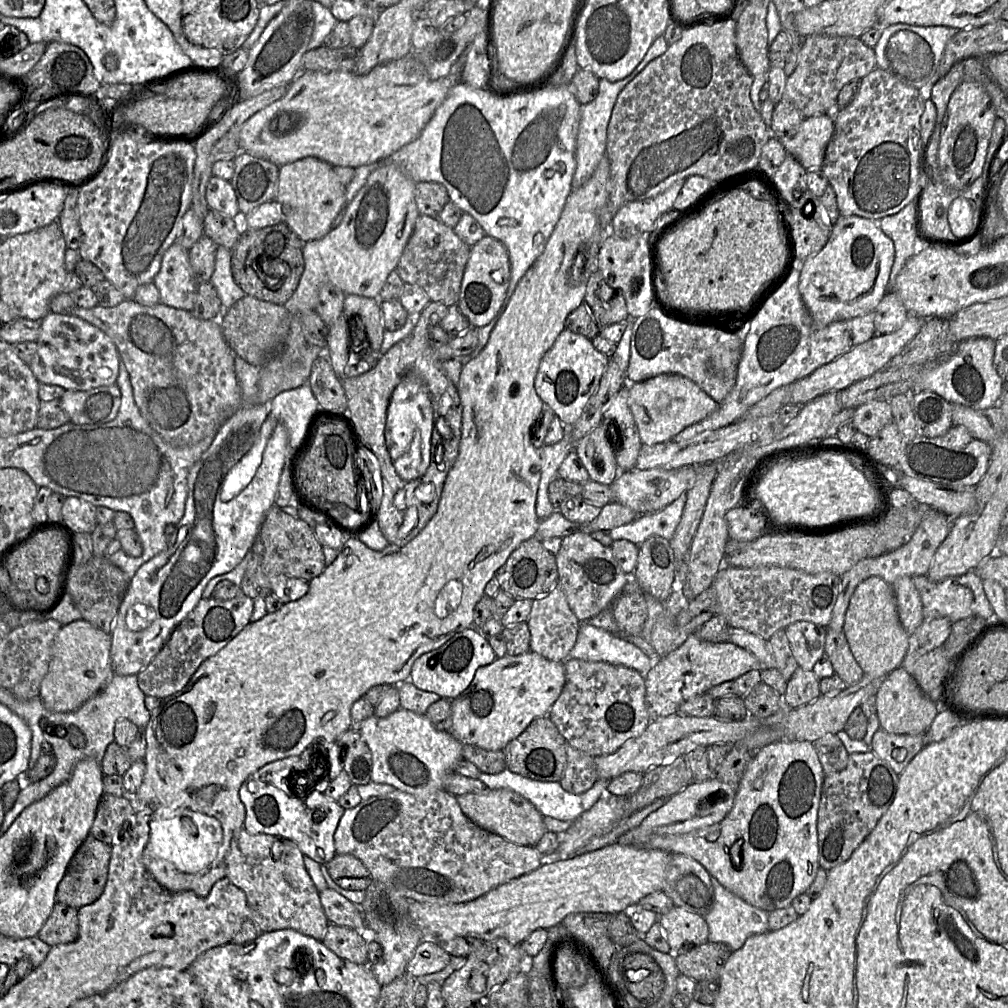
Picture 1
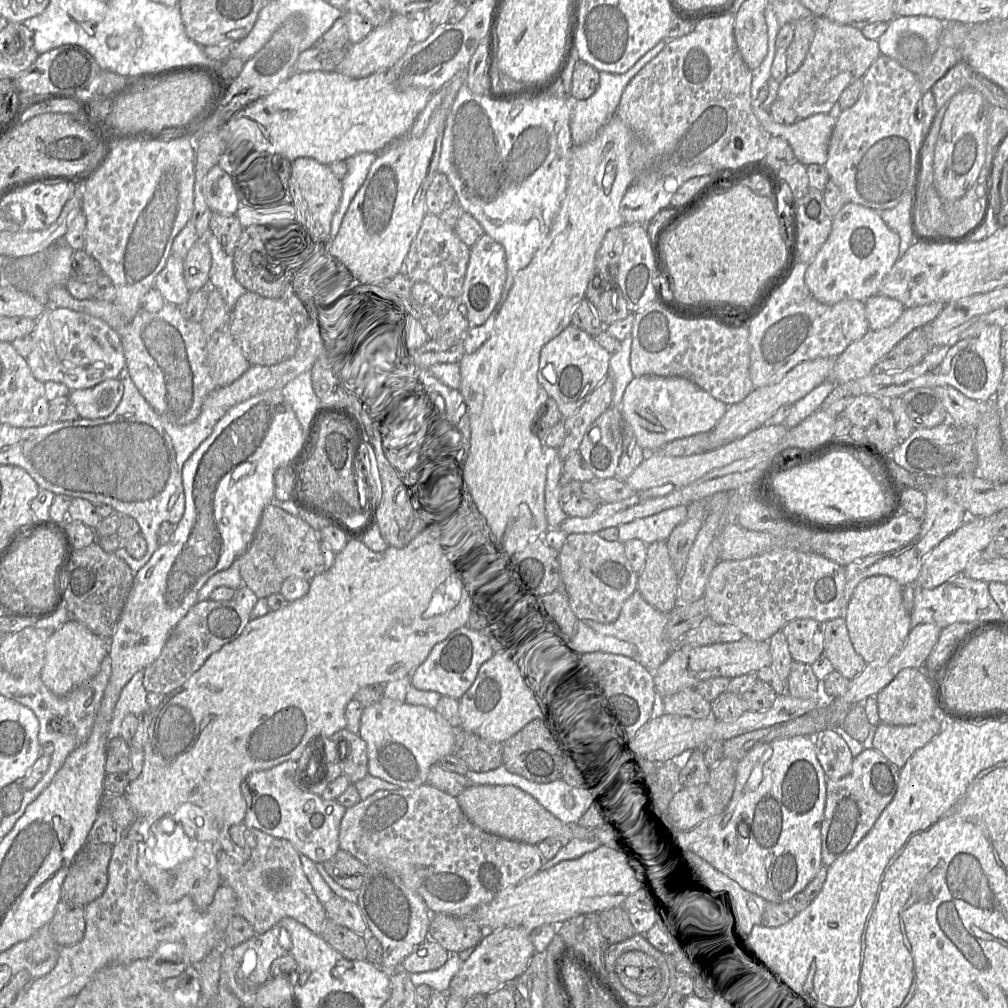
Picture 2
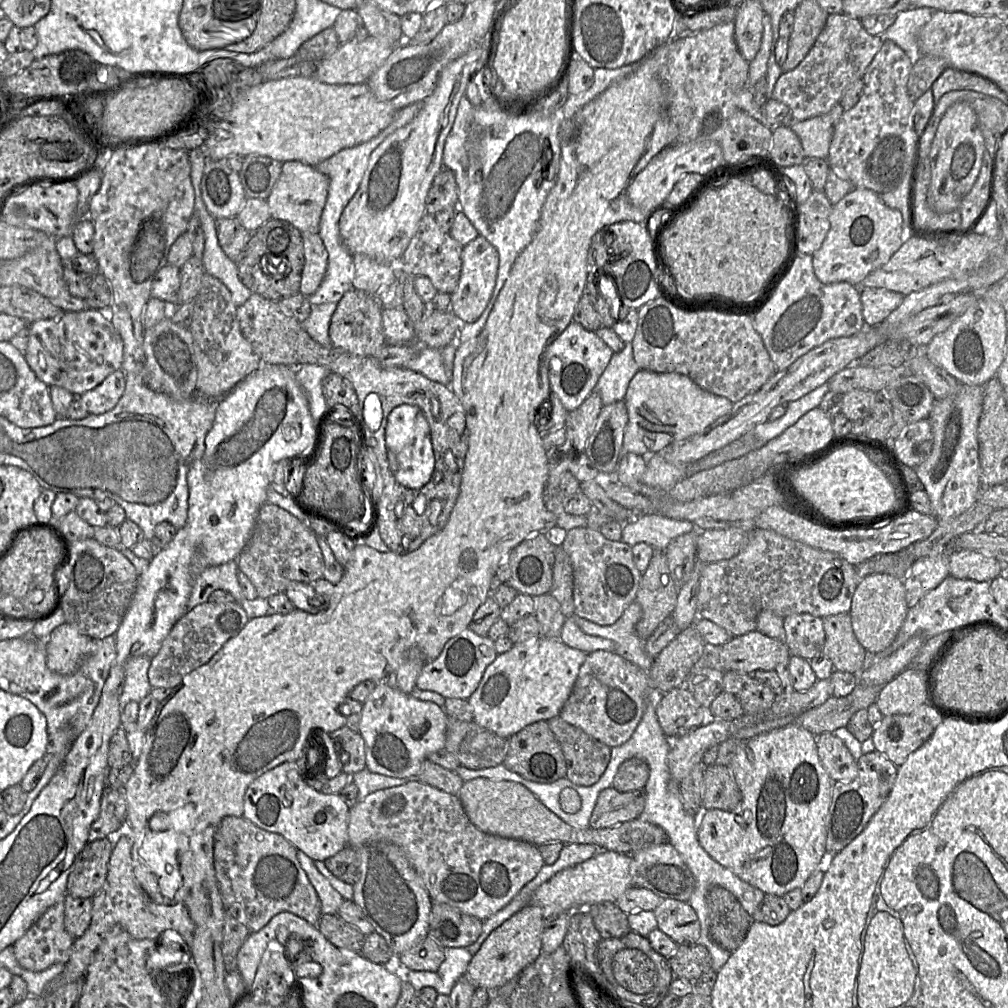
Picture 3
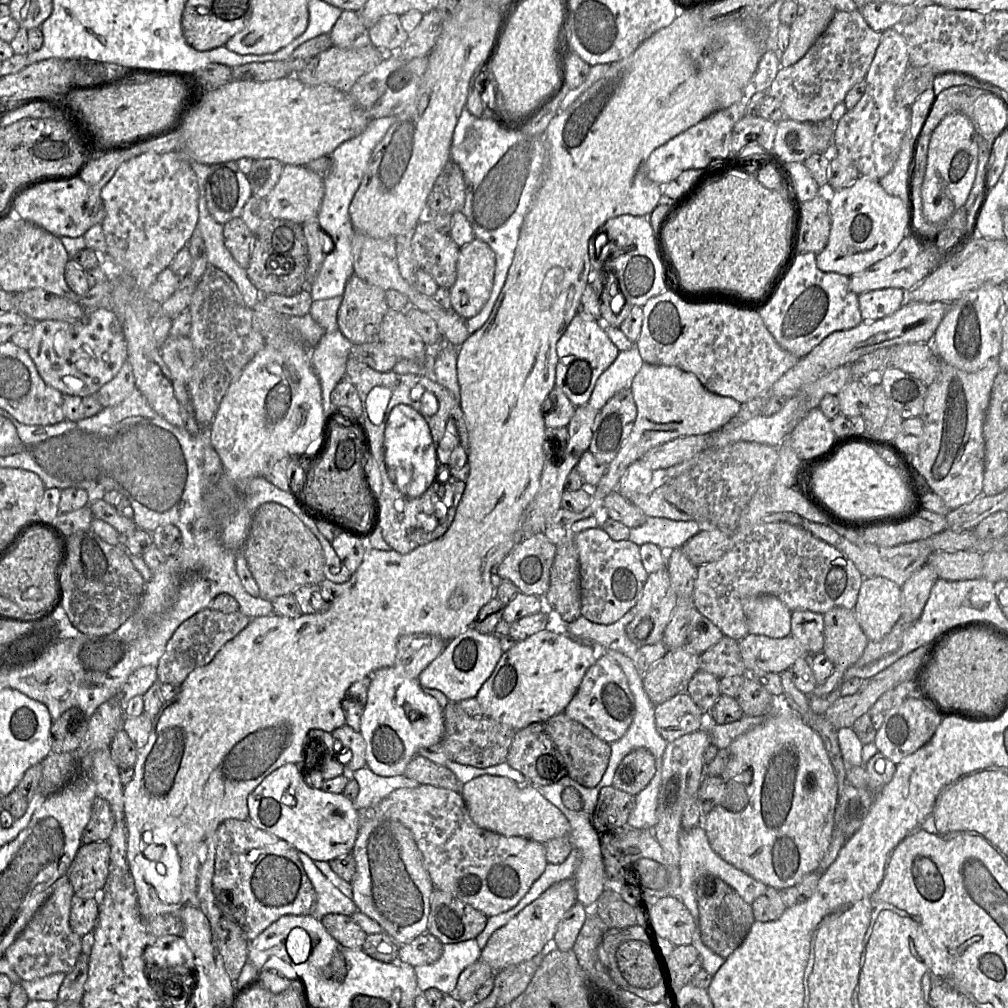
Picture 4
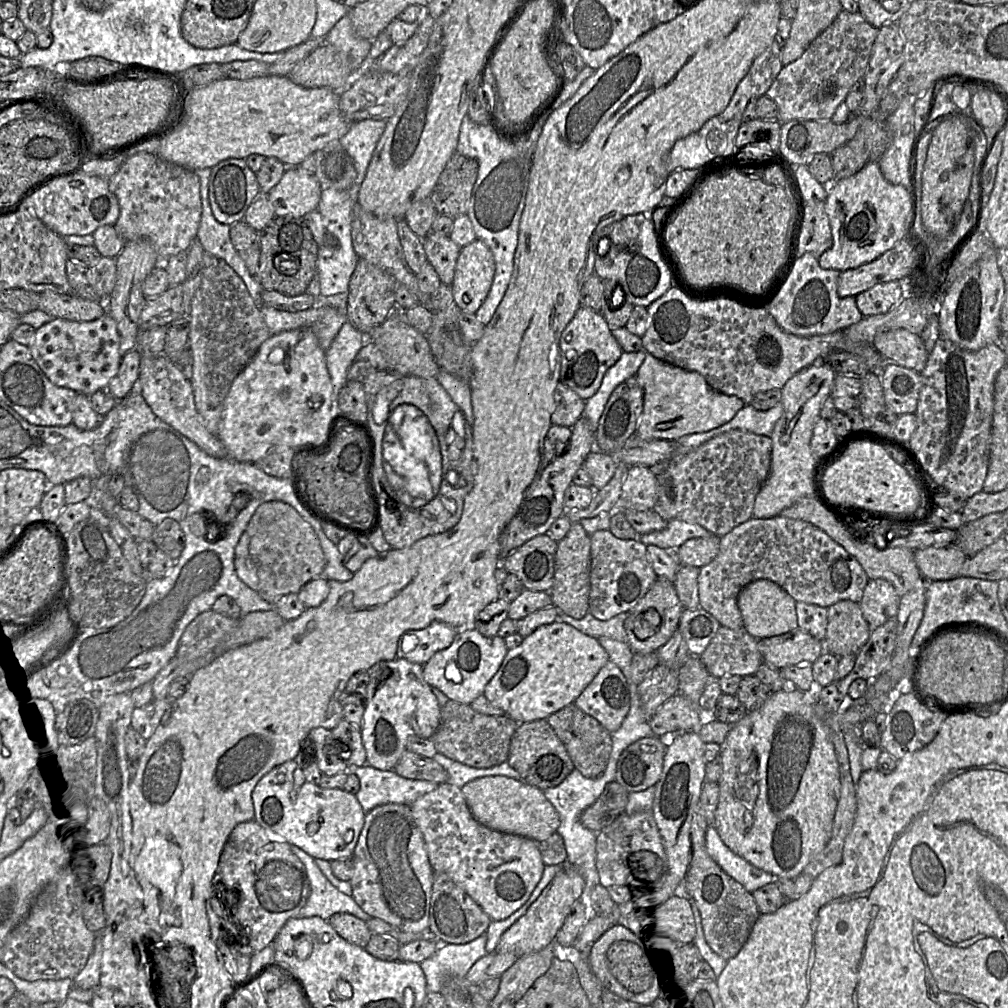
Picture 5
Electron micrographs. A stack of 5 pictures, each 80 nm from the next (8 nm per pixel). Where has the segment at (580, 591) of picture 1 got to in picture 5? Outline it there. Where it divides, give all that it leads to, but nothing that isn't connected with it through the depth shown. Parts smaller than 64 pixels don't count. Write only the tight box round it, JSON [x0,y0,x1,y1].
[589,530,658,621]

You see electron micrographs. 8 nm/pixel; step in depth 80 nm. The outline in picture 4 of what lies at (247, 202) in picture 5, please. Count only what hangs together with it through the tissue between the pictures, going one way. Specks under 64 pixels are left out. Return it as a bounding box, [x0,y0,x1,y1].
[205,161,252,225]

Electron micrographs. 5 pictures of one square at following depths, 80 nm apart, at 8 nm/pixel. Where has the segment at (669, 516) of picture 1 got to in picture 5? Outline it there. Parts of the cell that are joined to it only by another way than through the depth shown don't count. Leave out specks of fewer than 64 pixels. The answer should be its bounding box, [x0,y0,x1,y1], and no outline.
[638,519,713,551]

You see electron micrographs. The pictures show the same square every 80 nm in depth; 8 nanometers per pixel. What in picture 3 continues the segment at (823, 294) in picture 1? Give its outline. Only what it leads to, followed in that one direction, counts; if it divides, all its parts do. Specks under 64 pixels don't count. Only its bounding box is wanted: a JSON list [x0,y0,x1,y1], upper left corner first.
[813,188,903,286]

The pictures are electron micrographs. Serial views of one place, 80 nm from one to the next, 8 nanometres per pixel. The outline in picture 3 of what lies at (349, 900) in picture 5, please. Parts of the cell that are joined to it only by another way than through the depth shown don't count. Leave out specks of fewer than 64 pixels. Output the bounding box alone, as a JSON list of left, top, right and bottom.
[297,850,345,915]

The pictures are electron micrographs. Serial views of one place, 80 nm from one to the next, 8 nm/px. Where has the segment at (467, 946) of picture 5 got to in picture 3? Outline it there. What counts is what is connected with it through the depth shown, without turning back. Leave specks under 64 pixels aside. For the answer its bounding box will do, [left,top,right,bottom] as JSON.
[402,947,473,995]

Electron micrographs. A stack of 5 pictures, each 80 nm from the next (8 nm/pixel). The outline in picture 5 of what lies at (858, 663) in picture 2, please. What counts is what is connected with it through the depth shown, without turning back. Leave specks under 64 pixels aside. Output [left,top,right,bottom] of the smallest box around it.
[825,600,870,658]

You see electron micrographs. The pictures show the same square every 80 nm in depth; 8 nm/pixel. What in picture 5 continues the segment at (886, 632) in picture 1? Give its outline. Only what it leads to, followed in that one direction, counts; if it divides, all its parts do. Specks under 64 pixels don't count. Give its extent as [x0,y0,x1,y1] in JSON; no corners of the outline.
[859,579,900,633]

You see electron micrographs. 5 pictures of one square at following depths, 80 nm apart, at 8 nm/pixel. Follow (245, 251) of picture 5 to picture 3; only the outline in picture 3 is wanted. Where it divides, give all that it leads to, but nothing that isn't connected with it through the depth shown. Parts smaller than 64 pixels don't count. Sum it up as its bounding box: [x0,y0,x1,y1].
[216,217,251,263]

